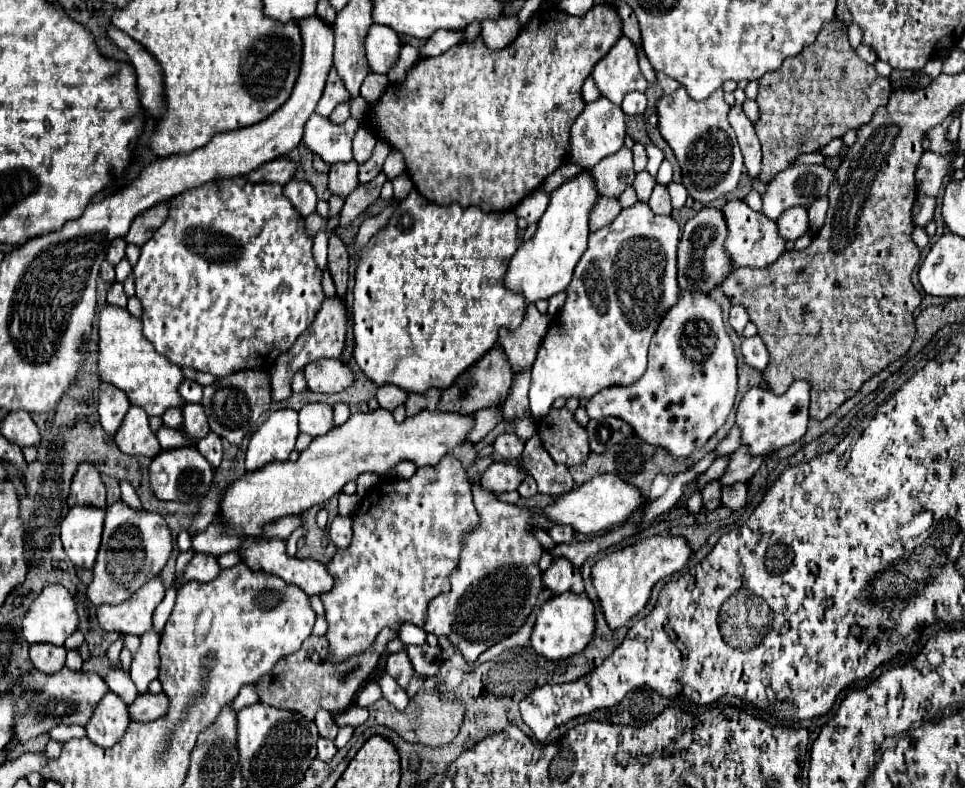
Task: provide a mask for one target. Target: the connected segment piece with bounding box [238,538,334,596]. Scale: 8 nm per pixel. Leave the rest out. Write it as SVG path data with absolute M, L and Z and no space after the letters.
M244 538L242 546L238 548L238 554L242 558L242 564L250 566L250 570L262 570L268 574L274 574L278 578L282 578L288 584L296 584L300 586L306 594L310 596L320 596L326 594L328 590L334 588L334 578L330 578L326 566L322 562L316 560L298 560L298 558L290 558L286 554L286 540L284 538L270 538L270 540L260 540L260 538Z

